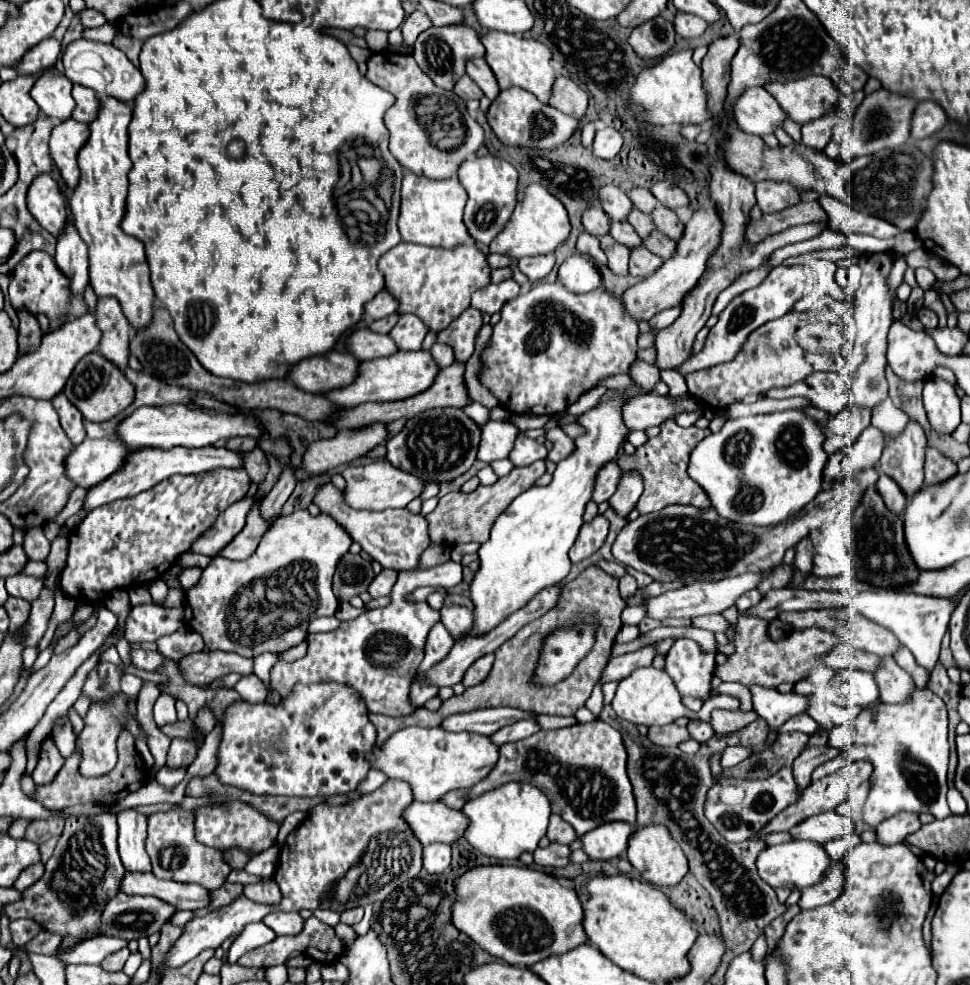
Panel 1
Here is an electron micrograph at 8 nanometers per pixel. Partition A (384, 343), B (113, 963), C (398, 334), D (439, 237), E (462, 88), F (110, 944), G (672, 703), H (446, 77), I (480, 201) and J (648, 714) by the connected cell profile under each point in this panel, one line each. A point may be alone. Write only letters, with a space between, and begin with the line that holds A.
A
B
C
D
E
F
G J
H
I

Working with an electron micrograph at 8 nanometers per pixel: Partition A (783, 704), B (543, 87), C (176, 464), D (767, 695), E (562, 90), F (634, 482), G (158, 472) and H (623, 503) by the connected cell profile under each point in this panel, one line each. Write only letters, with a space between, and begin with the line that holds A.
A D
B
C G
E
F H

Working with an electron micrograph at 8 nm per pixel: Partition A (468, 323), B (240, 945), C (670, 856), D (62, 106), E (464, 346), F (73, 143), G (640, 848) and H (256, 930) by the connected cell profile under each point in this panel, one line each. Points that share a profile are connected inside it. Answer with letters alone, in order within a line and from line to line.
A E
B H
C G
D
F

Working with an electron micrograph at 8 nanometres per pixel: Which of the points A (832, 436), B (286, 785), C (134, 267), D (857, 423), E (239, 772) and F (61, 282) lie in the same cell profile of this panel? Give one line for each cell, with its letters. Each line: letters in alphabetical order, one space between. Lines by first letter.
A D
B E
C
F

